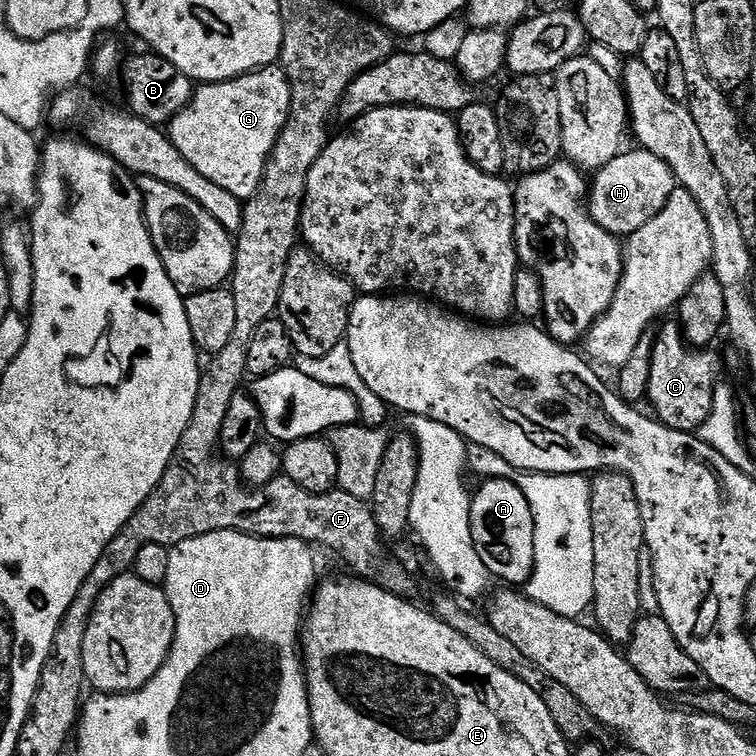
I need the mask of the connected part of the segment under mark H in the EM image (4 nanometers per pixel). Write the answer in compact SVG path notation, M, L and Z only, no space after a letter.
M643 150L635 151L621 151L619 156L598 169L593 175L596 177L591 177L590 191L586 197L588 213L594 222L617 238L627 238L642 230L642 226L646 226L646 222L650 222L650 218L666 206L670 194L678 187L676 176L670 166L662 162L662 158Z

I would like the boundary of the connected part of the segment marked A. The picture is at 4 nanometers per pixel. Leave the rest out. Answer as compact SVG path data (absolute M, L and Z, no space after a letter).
M485 479L477 490L476 497L470 500L472 509L470 510L470 526L472 527L472 537L474 546L478 550L478 558L486 566L489 577L505 580L508 586L527 585L528 579L533 574L536 567L536 555L534 554L534 516L531 514L530 504L522 490L516 485L515 480L506 479Z

